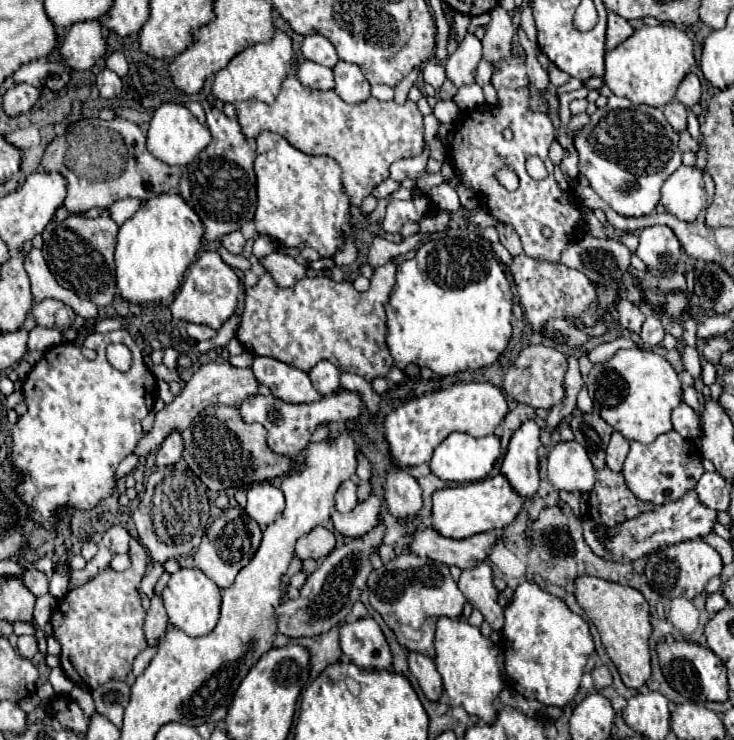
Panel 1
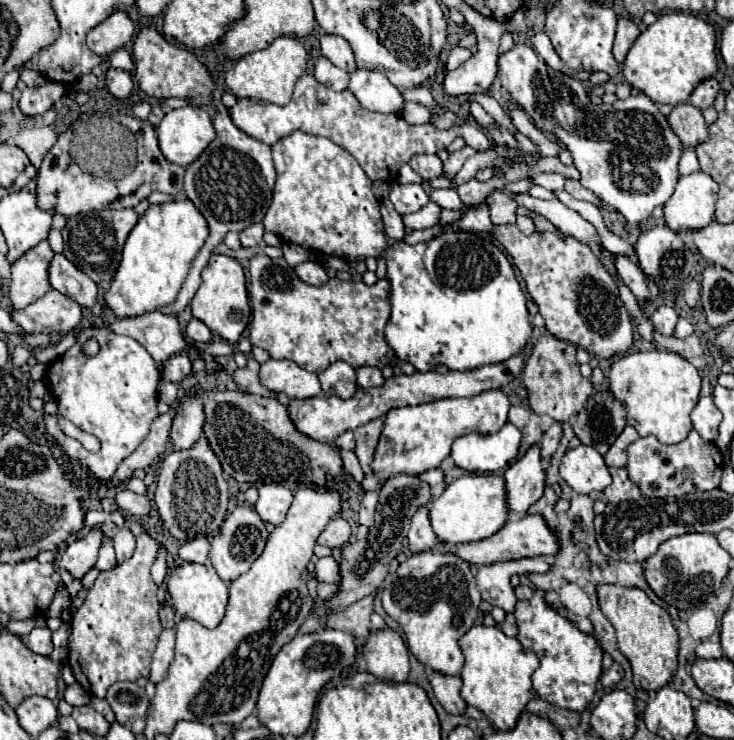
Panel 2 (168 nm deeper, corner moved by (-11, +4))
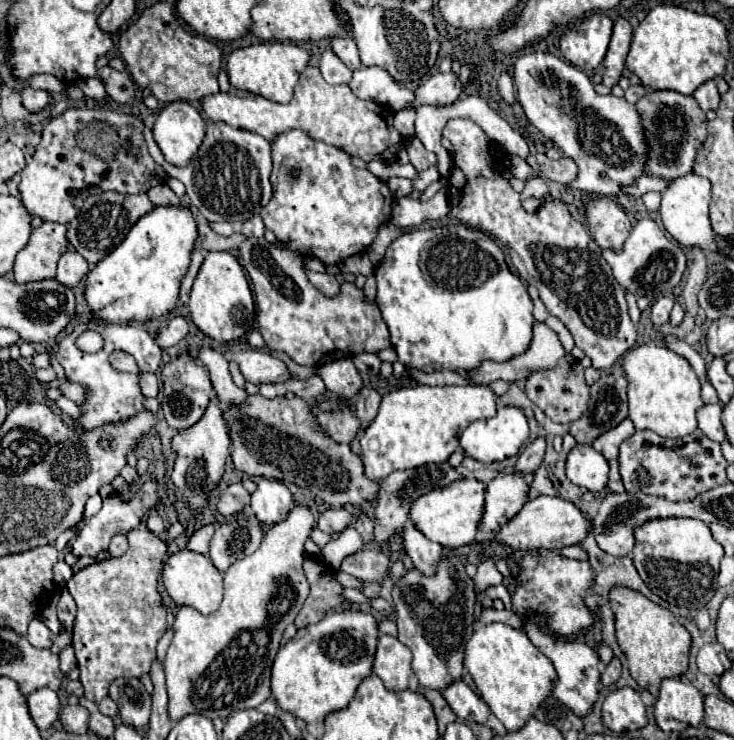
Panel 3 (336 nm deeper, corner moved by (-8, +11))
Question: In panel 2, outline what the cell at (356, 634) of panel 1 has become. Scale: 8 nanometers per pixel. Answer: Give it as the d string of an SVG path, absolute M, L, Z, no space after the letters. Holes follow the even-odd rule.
M389 627L371 631L363 647L363 657L369 673L373 673L377 679L387 681L407 679L409 651L397 631Z

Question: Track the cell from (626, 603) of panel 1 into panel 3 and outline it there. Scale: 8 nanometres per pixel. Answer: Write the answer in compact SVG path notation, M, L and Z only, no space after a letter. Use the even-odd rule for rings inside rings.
M614 588L610 592L610 604L616 614L616 638L628 658L630 674L640 684L640 688L648 690L656 698L664 678L680 678L688 670L692 644L690 632L674 618L670 610L654 604L640 592Z

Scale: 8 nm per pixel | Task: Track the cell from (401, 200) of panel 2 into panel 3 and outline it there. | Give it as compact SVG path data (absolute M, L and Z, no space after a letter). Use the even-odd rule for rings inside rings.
M390 178L388 180L388 186L390 186L390 190L392 190L392 194L396 198L408 196L412 192L412 182L408 178Z

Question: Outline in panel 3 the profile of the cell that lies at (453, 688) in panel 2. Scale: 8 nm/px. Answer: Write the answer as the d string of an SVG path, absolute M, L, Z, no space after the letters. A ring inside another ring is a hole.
M454 682L446 690L442 690L442 696L450 704L456 716L460 716L466 722L476 722L476 724L486 724L490 716L488 704L474 692L470 690L464 682Z

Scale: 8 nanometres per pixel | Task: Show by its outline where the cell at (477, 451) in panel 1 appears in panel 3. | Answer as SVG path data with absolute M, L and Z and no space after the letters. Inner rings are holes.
M500 406L494 418L472 422L462 432L460 446L464 448L466 456L470 456L478 462L484 462L484 464L492 464L492 462L516 456L520 452L520 448L524 446L524 442L528 440L528 434L530 434L530 428L528 428L524 412L516 406Z

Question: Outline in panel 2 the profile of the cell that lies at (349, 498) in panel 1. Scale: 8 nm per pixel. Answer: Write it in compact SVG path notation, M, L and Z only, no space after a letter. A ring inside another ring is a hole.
M491 389L483 391L475 397L451 397L451 399L437 399L423 405L413 407L399 407L391 409L385 417L383 435L377 445L373 471L379 473L379 479L375 475L365 475L361 481L363 491L373 491L377 485L381 485L381 479L389 479L399 473L415 475L429 469L437 469L441 461L449 455L451 443L455 437L465 433L495 433L507 423L511 401L505 391Z

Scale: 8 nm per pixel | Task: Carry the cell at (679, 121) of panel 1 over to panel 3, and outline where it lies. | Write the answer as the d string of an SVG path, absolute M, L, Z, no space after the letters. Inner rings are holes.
M650 90L636 102L636 108L642 116L644 138L648 144L648 164L644 174L672 182L692 172L696 152L700 152L708 136L706 112L696 104L694 96L684 96L674 90Z

